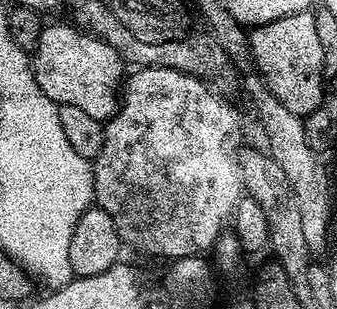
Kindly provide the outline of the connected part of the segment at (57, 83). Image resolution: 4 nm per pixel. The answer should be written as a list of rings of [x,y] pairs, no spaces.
[[[46,24],[42,28],[37,44],[31,50],[33,78],[37,80],[43,95],[58,105],[79,107],[91,115],[91,119],[104,123],[113,116],[119,104],[119,86],[123,81],[121,56],[115,47],[100,37],[69,25]]]

